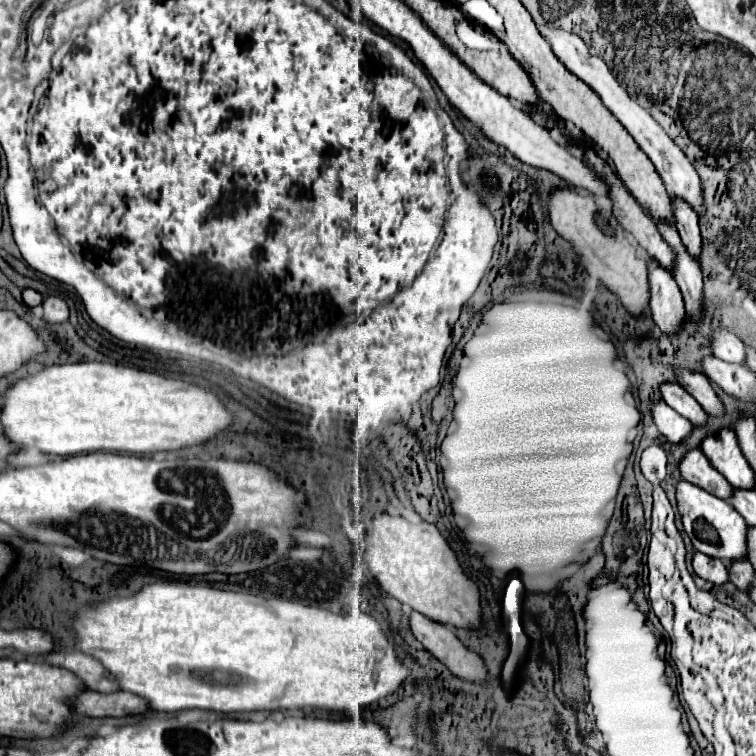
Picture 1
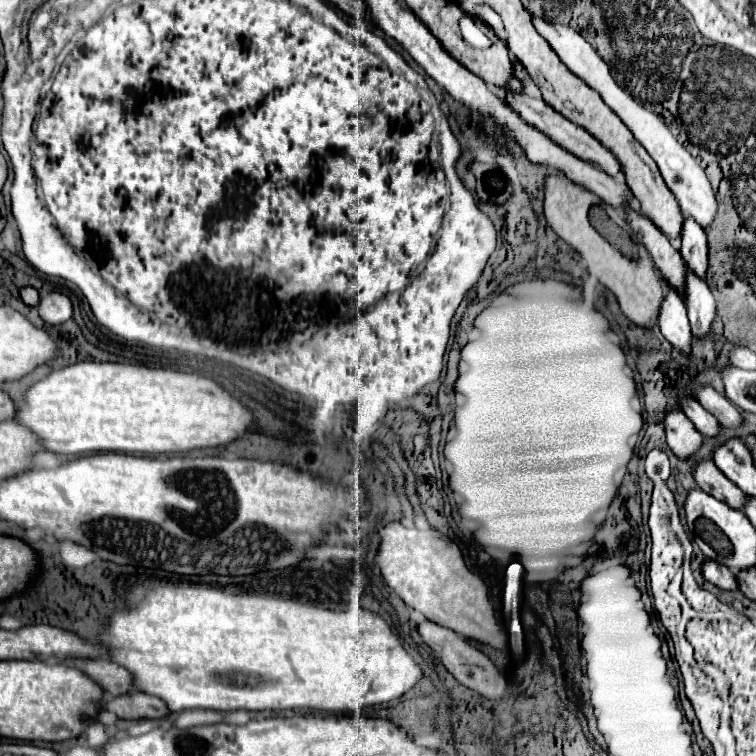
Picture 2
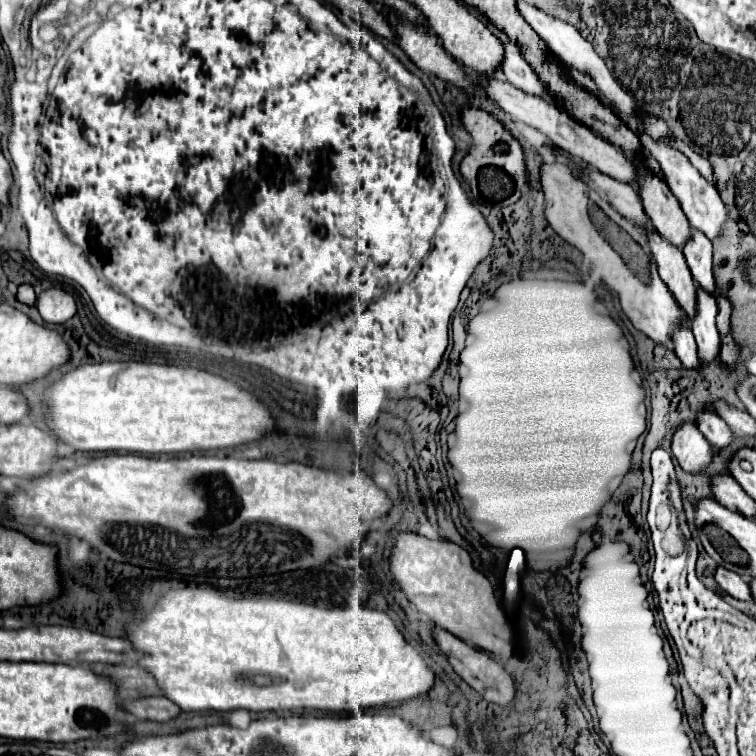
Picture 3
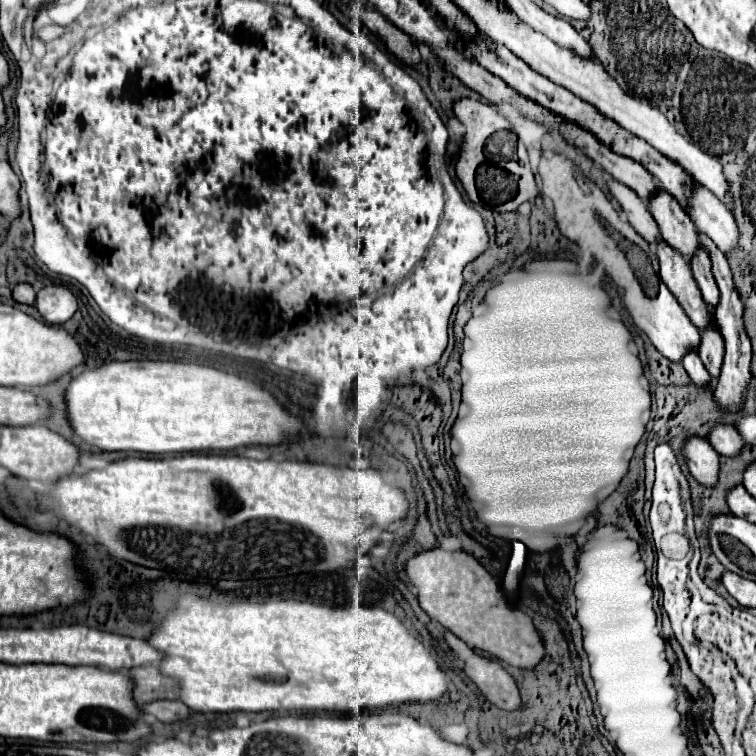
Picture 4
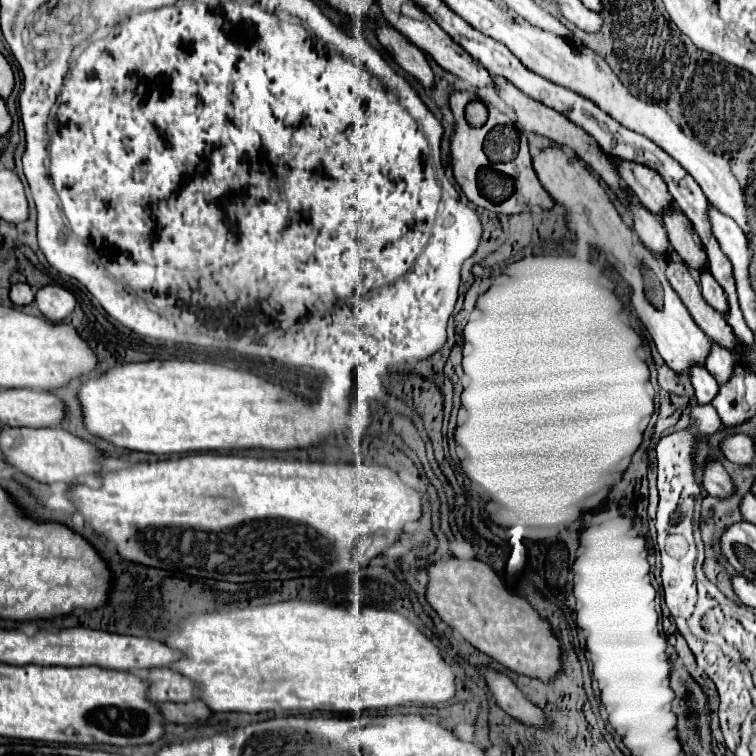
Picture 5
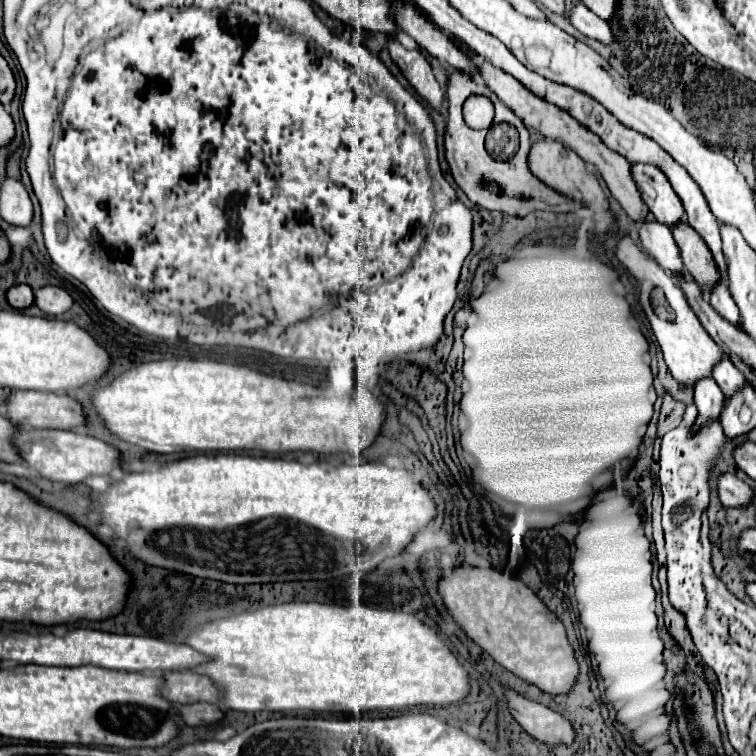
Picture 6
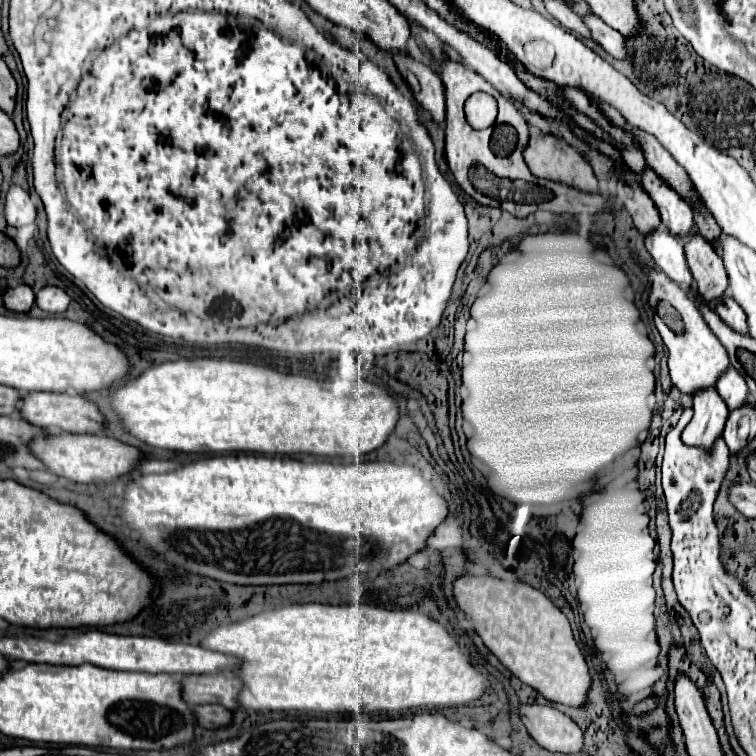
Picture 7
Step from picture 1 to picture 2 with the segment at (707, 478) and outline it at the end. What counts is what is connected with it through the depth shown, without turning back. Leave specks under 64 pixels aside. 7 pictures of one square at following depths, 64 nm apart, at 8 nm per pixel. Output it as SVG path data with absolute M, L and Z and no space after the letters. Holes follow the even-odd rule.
M698 462L696 470L694 470L694 478L698 482L698 486L708 492L710 496L714 496L716 500L732 506L734 510L742 510L744 502L746 502L746 494L732 482L728 480L714 462Z

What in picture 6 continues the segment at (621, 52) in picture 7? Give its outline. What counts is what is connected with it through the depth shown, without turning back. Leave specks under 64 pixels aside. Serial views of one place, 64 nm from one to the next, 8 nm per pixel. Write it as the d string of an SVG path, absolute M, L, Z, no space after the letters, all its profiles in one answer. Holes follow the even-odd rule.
M582 2L572 8L572 20L570 22L572 22L572 26L576 26L588 38L594 38L594 40L598 40L606 46L610 46L614 42L614 34L612 34L612 28L608 26L608 22L600 20Z

